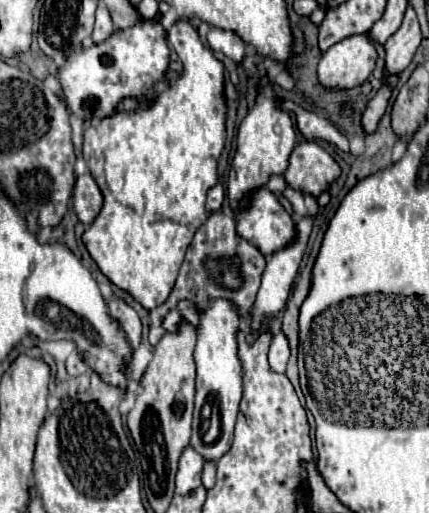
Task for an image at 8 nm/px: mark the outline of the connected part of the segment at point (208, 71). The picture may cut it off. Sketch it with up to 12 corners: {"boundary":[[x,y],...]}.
{"boundary":[[223,63],[183,77],[87,129],[83,233],[147,311],[171,295],[225,145]]}

